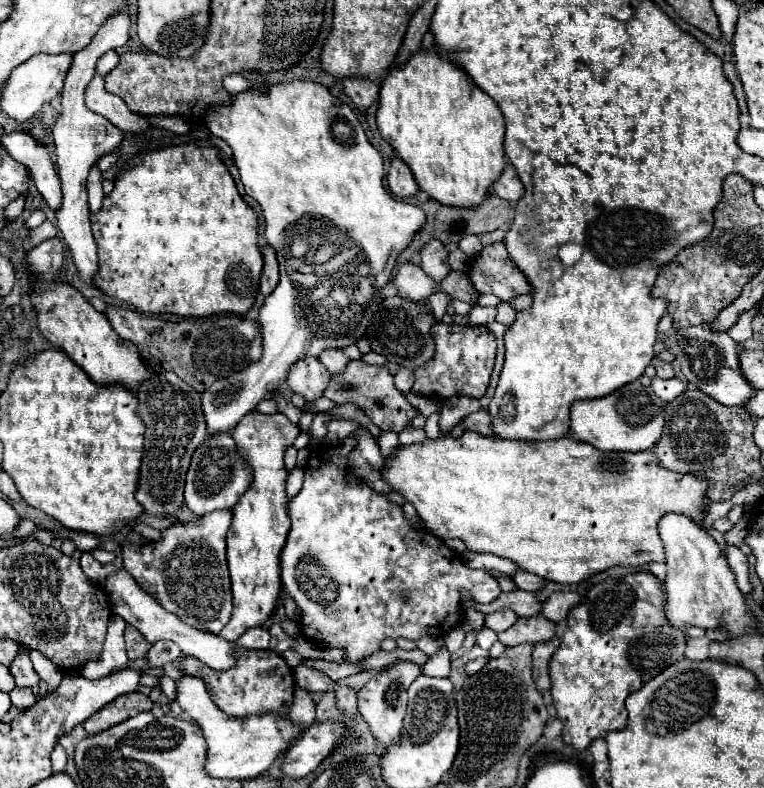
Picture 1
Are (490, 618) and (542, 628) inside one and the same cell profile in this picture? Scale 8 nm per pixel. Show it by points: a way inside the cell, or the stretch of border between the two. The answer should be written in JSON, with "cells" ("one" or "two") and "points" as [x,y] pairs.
{"cells":"two","points":[[498,634],[502,633],[503,631],[506,631],[507,629],[509,629],[509,627],[512,627],[514,625],[514,622],[517,622],[518,617]]}

